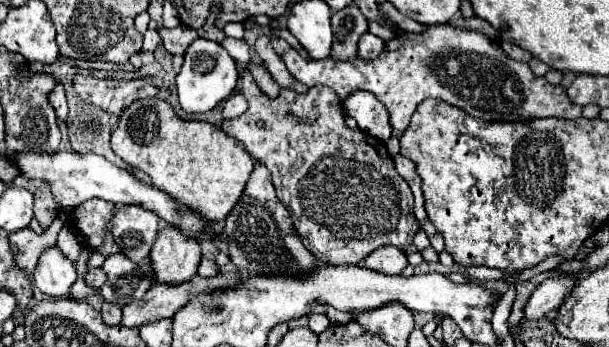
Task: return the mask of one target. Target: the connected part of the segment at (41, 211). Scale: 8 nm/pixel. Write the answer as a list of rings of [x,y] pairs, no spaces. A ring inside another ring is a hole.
[[[47,183],[37,189],[33,211],[35,211],[35,219],[41,223],[43,229],[47,229],[53,223],[53,219],[59,215],[59,207],[57,207],[57,203],[53,199],[53,193],[49,191]]]

